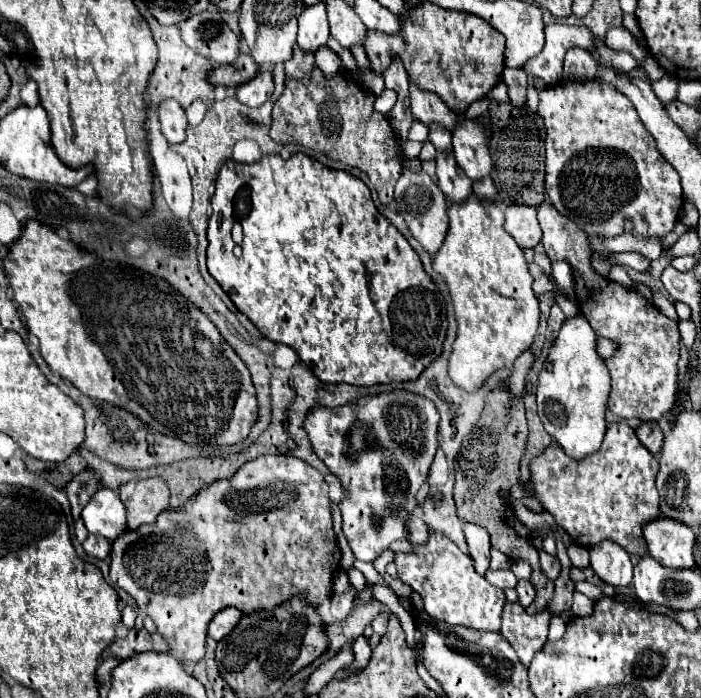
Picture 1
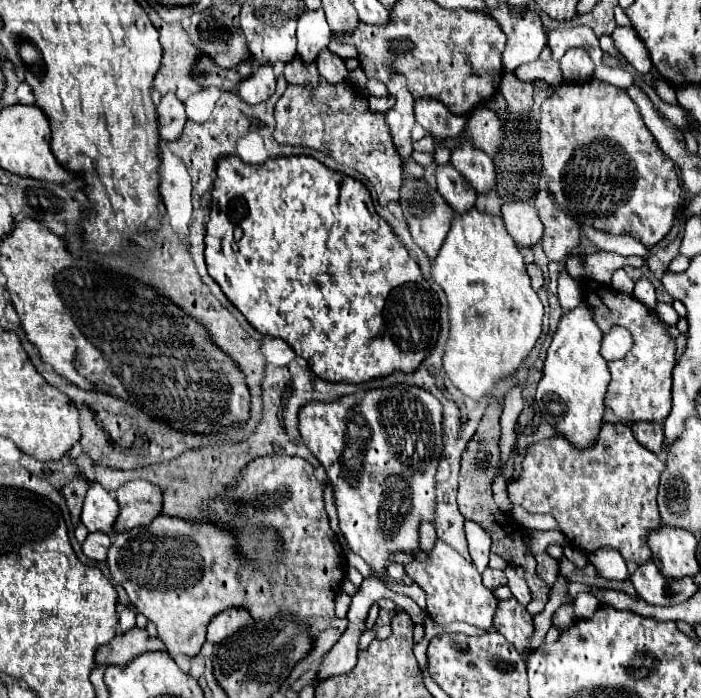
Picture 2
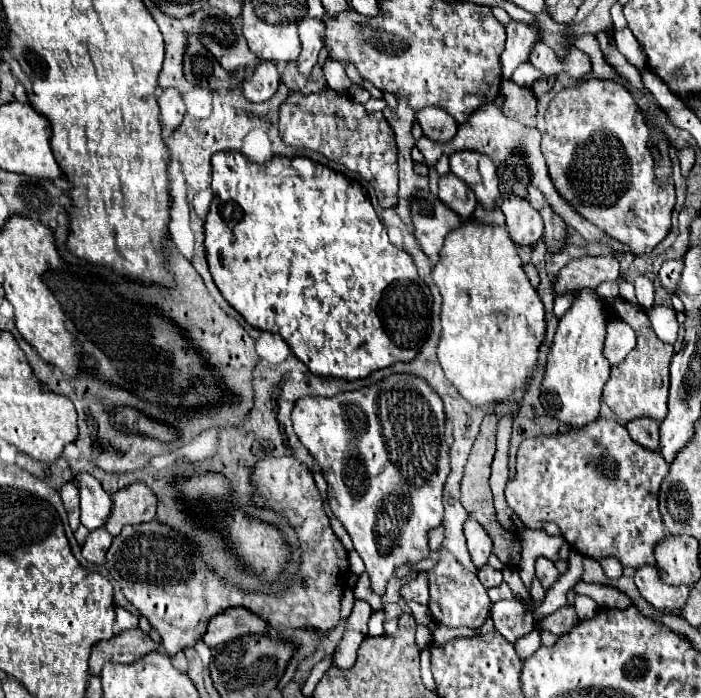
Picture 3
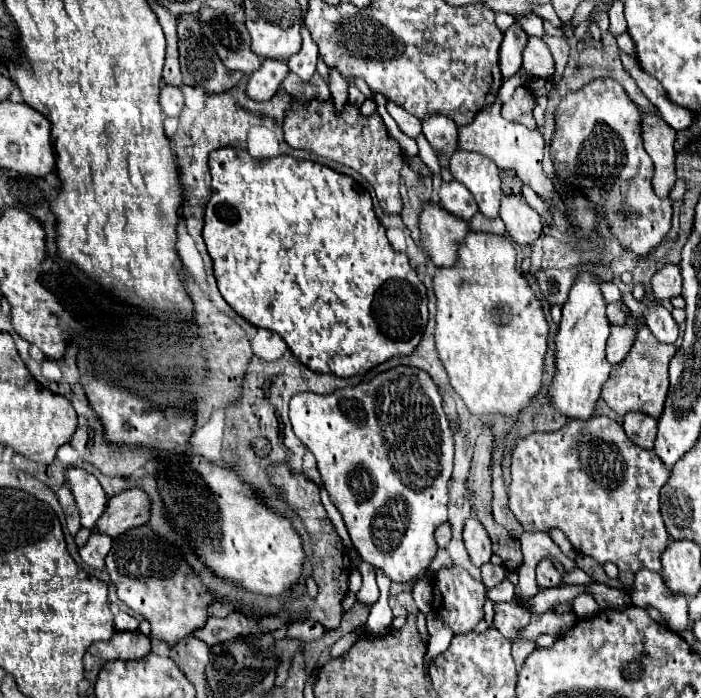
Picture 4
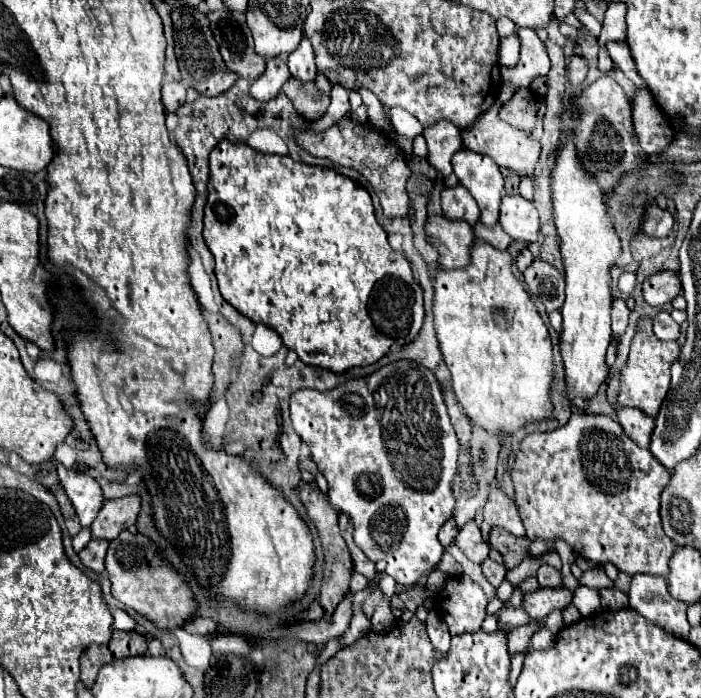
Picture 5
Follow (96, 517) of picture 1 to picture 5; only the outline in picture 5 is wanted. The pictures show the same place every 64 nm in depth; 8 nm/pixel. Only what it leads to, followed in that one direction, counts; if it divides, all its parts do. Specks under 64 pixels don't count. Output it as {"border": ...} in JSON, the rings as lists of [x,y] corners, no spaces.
{"border":[[[56,464],[56,472],[58,472],[60,484],[62,484],[66,496],[70,498],[72,506],[76,508],[76,512],[80,516],[80,524],[84,528],[88,528],[104,502],[98,482],[92,476],[80,472],[80,470],[64,468],[62,464]]]}

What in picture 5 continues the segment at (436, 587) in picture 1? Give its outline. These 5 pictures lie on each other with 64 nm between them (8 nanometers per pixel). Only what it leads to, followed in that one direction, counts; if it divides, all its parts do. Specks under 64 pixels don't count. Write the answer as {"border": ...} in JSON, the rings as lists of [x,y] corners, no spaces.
{"border":[[[452,576],[438,594],[438,614],[450,628],[450,634],[478,632],[486,618],[488,598],[482,588],[466,576]]]}

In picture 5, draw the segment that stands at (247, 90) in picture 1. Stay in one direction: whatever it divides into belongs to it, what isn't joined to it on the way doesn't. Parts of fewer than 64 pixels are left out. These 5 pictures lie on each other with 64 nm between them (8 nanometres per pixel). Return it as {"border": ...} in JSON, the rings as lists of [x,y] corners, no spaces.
{"border":[[[284,58],[266,60],[266,72],[250,86],[250,94],[260,102],[268,102],[278,96],[284,82],[288,82],[290,78],[292,74],[288,72]]]}

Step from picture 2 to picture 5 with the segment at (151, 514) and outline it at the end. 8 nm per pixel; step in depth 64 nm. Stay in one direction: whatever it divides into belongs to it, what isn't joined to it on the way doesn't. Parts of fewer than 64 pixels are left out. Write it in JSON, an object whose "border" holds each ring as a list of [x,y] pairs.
{"border":[[[126,496],[116,500],[104,500],[104,506],[100,508],[96,520],[92,522],[92,540],[108,540],[112,542],[118,538],[118,534],[130,526],[136,524],[136,516],[140,510],[140,498],[138,496]]]}

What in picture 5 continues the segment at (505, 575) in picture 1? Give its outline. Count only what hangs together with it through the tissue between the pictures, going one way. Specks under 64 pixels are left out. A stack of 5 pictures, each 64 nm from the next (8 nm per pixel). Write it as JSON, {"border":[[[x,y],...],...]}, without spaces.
{"border":[[[486,558],[480,566],[482,566],[482,572],[484,572],[484,576],[488,578],[488,582],[494,584],[494,586],[500,586],[500,582],[504,580],[504,574],[506,574],[504,564],[496,564],[496,562],[492,562],[490,558]]]}

